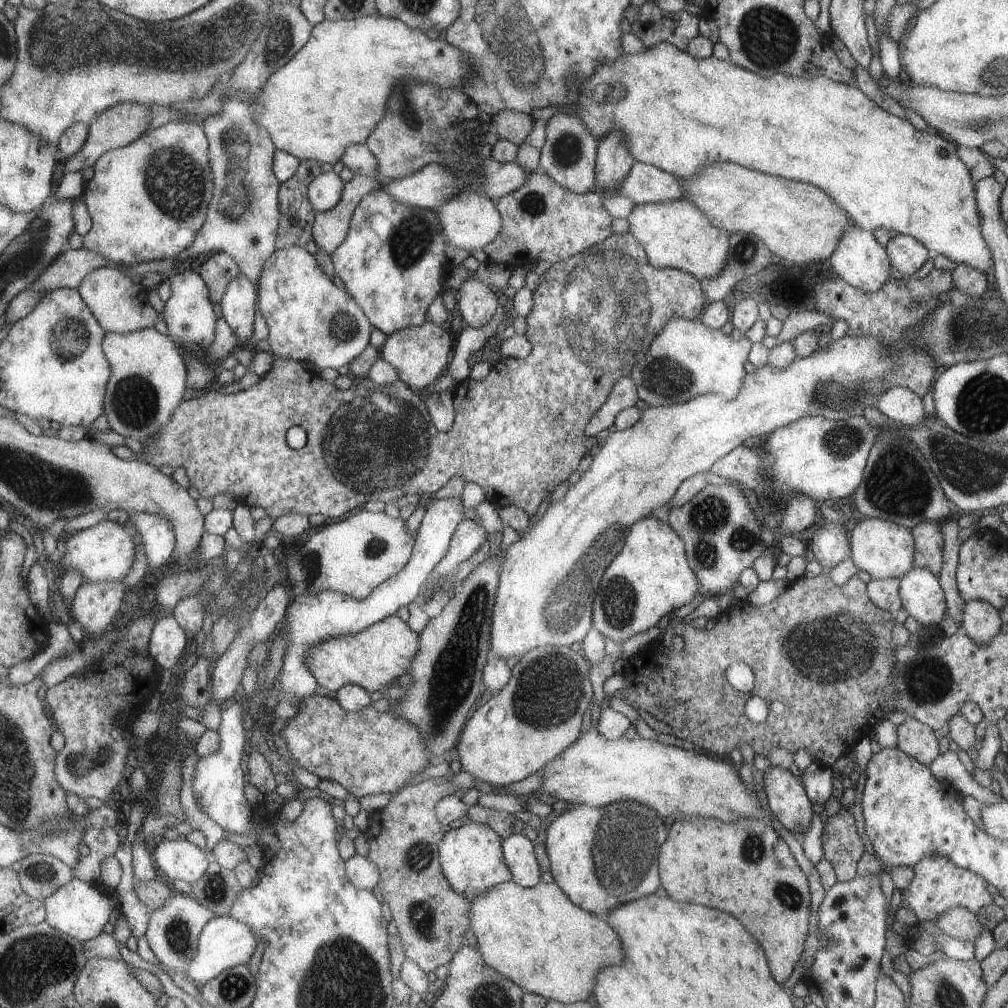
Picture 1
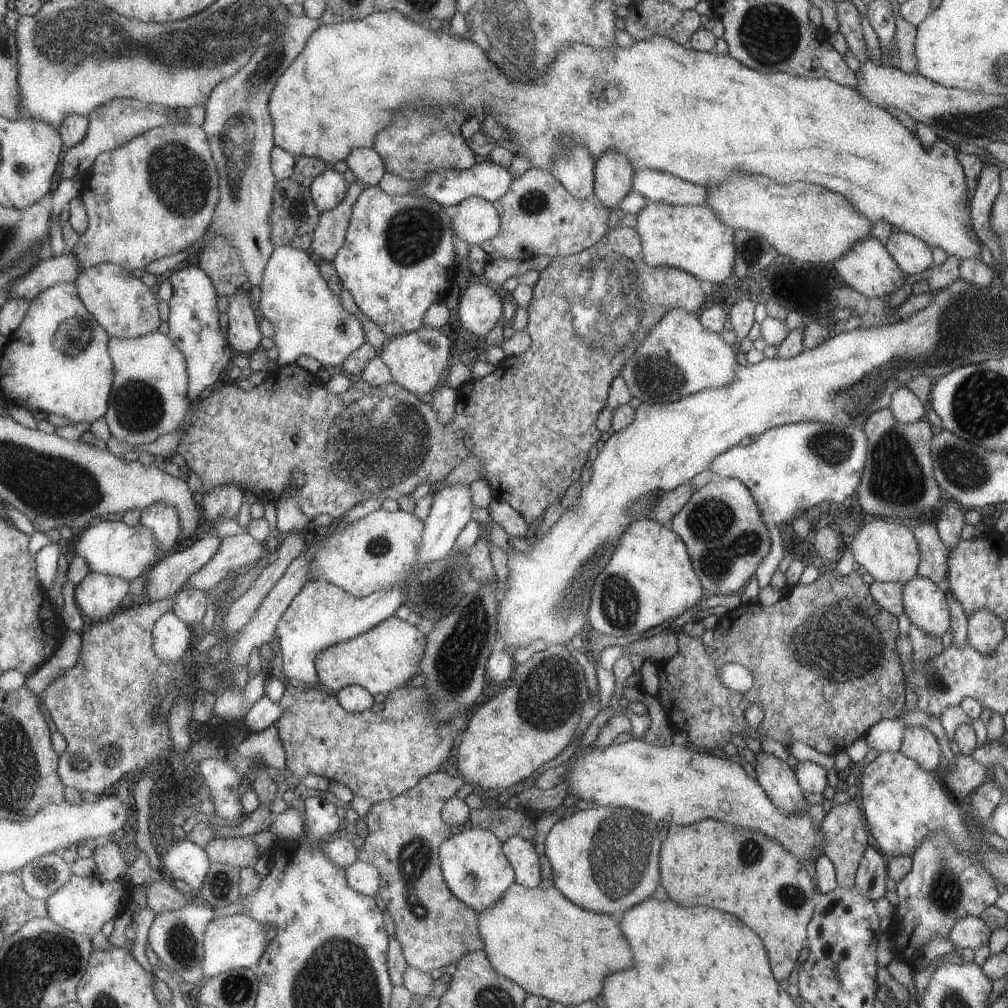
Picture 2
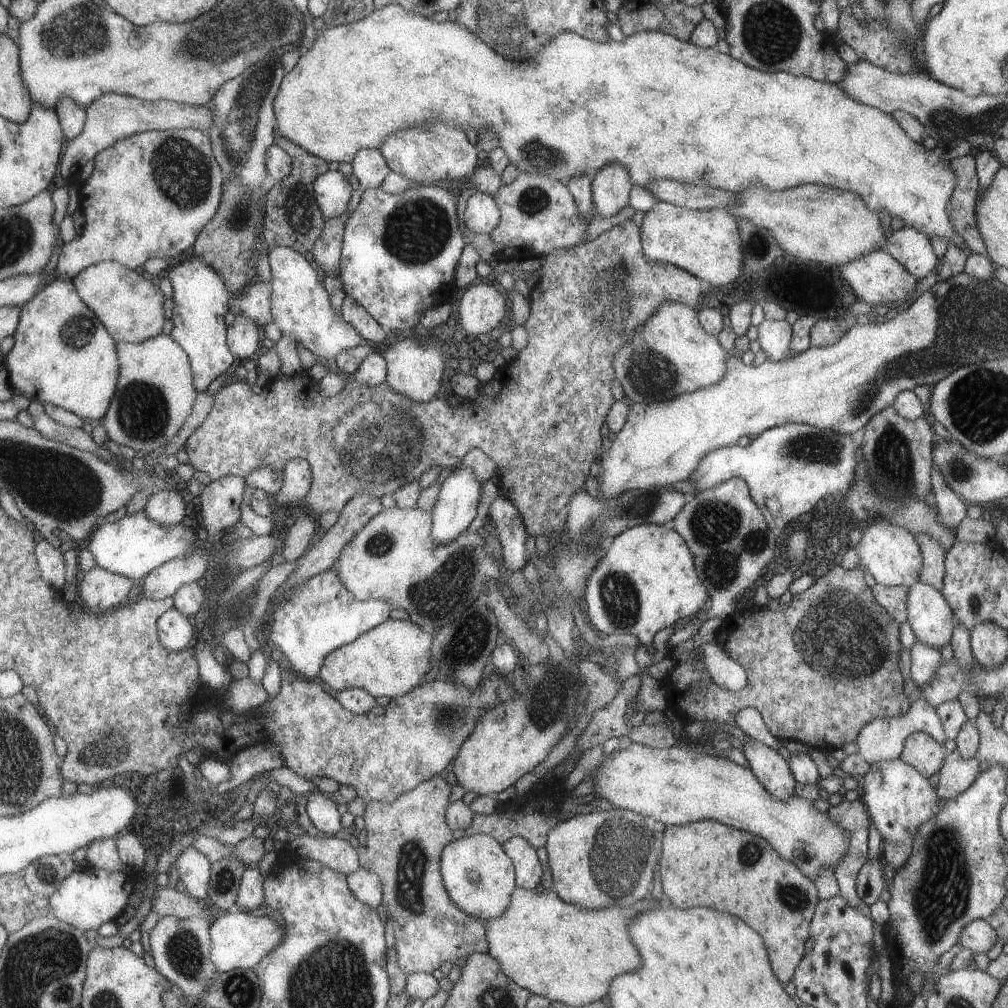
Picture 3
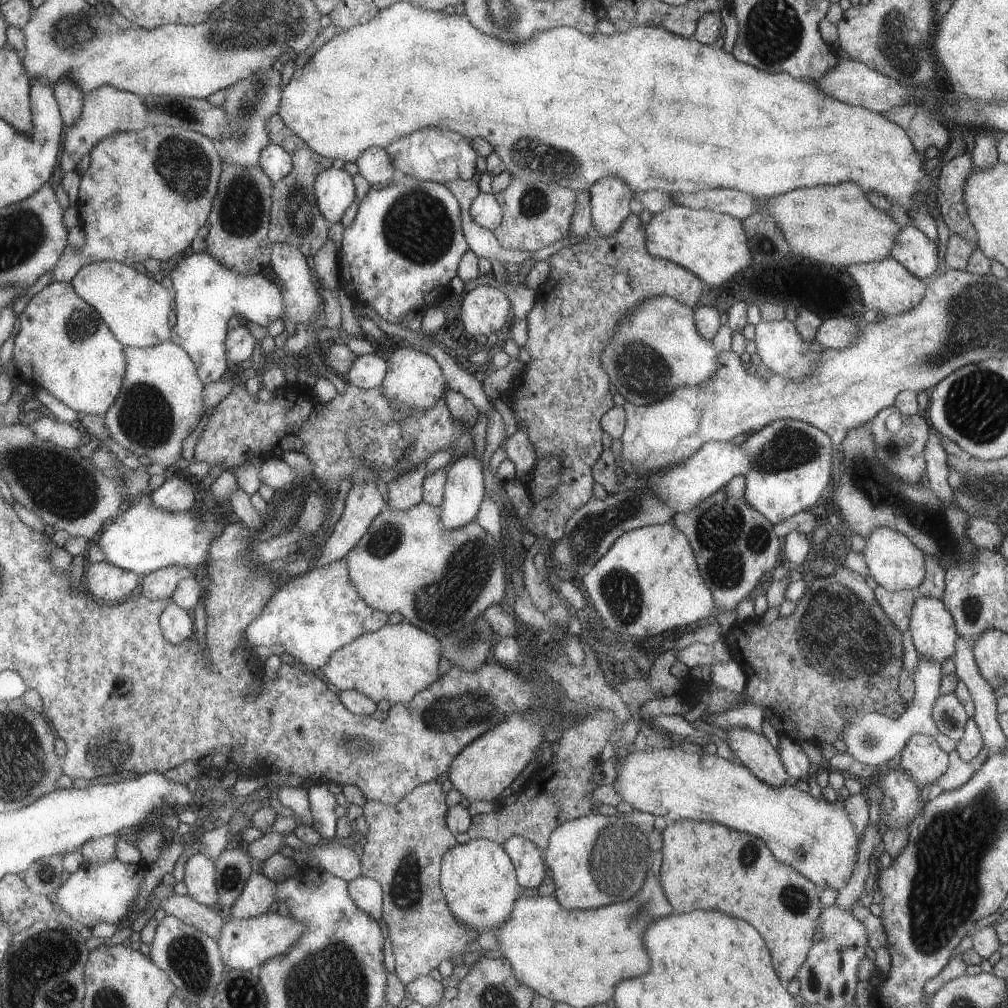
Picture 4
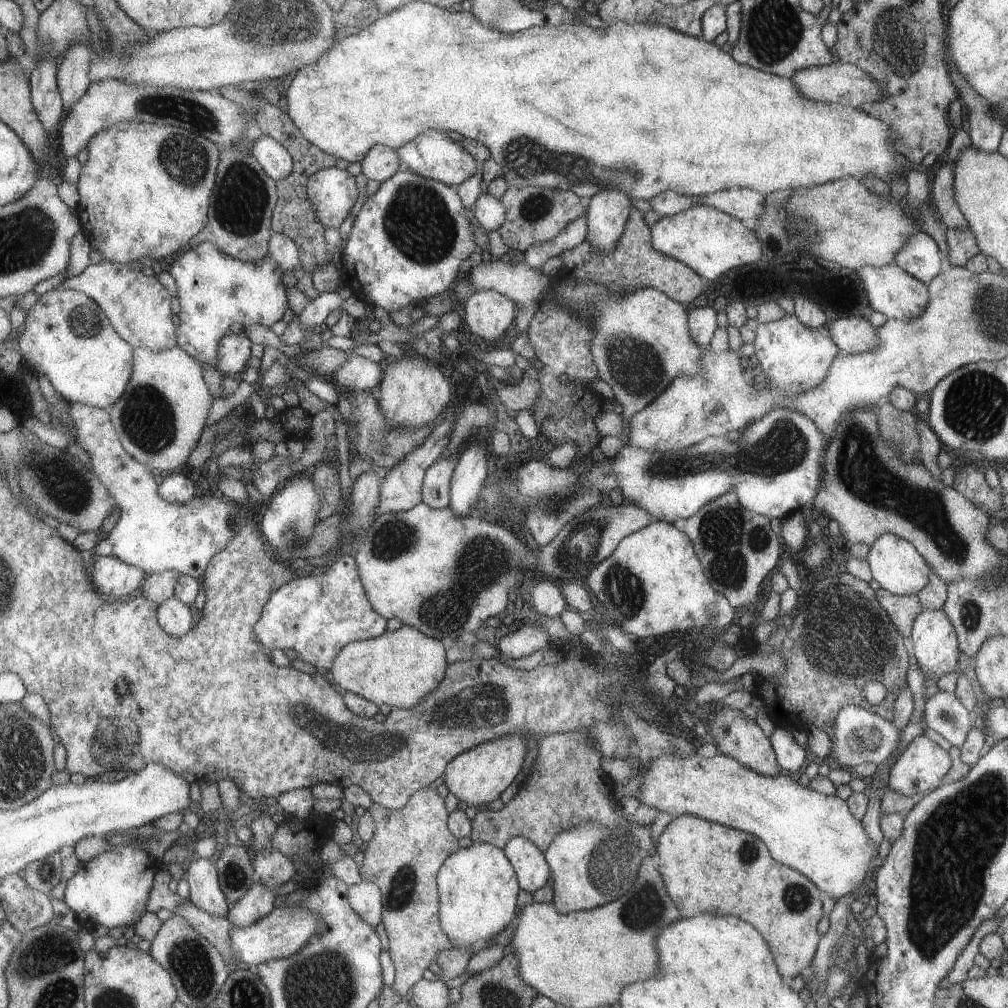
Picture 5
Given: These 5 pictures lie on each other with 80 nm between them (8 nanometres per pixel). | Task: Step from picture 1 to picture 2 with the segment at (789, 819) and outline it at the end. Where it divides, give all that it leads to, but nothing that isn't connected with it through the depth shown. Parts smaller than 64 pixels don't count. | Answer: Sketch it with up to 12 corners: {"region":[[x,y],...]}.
{"region":[[761,751],[756,781],[777,808],[801,810],[801,787],[785,761]]}

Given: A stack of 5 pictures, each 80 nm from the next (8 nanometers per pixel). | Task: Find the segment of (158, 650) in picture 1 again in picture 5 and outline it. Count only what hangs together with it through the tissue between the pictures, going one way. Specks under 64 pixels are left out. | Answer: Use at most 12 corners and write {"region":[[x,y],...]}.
{"region":[[173,595],[160,604],[167,633],[182,637],[198,619],[193,605]]}

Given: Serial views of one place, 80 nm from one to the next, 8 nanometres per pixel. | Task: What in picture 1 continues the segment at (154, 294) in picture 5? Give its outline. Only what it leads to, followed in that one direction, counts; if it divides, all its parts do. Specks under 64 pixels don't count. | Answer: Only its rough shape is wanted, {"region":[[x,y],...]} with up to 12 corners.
{"region":[[97,267],[78,289],[108,332],[157,324],[148,288]]}

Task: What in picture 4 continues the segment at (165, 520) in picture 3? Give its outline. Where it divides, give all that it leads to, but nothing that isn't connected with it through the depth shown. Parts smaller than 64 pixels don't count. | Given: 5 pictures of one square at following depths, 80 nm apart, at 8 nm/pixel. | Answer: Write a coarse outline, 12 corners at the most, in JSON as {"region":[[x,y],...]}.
{"region":[[168,473],[152,499],[165,510],[193,508],[193,486]]}

